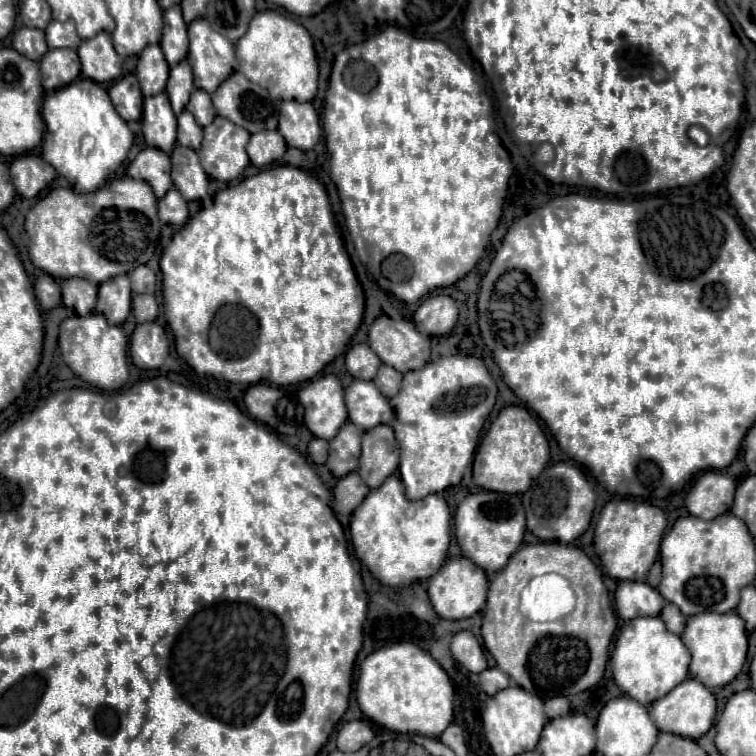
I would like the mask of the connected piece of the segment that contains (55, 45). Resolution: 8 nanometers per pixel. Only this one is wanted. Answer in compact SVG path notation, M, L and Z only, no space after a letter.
M51 21L49 27L45 29L45 35L47 35L49 49L61 49L61 47L77 49L77 45L81 43L81 39L77 37L73 21L65 21L65 23Z

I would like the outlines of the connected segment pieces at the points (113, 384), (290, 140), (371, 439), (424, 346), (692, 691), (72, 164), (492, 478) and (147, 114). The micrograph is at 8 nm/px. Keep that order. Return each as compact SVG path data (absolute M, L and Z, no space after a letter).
M91 313L87 317L73 315L65 319L59 327L59 351L67 367L79 375L83 381L113 391L125 385L129 371L127 371L127 337L117 325L109 325L105 317L99 313Z
M283 101L279 115L279 133L289 147L313 149L321 137L321 123L311 103Z
M377 425L363 433L363 451L359 459L361 479L377 489L389 475L397 471L399 449L391 425Z
M387 315L377 317L371 325L369 347L385 365L401 373L423 367L431 355L430 337L417 331L413 321L393 320Z
M693 677L685 679L683 683L679 683L671 693L667 693L661 699L657 699L649 707L649 715L653 717L653 721L655 721L659 731L675 733L675 735L689 737L689 739L703 737L709 731L711 723L713 723L715 713L717 713L717 701L715 701L713 693L705 685L701 685L701 681L697 681Z
M87 77L47 95L41 115L47 125L41 155L57 169L59 175L73 183L79 193L89 193L105 185L105 181L125 161L133 143L133 133L129 131L127 123L117 117L107 89L95 81L89 81Z
M519 405L503 407L497 419L491 423L487 435L481 439L475 463L473 463L473 483L483 489L493 489L497 493L525 493L531 481L535 481L549 461L549 445L531 413Z
M157 93L143 101L141 125L147 145L165 149L165 153L173 151L177 137L177 119L165 93Z

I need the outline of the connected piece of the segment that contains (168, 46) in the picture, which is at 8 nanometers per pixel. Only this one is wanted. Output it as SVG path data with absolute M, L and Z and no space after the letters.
M169 7L165 11L165 29L163 29L163 37L161 37L161 49L165 53L167 63L173 67L177 65L177 61L185 59L187 55L187 25L181 17L181 7Z

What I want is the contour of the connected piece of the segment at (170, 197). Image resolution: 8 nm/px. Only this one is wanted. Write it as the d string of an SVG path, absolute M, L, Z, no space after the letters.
M175 187L169 189L169 193L165 193L165 197L159 199L159 217L165 223L171 225L183 225L187 221L187 201L181 197L181 193L177 193Z

